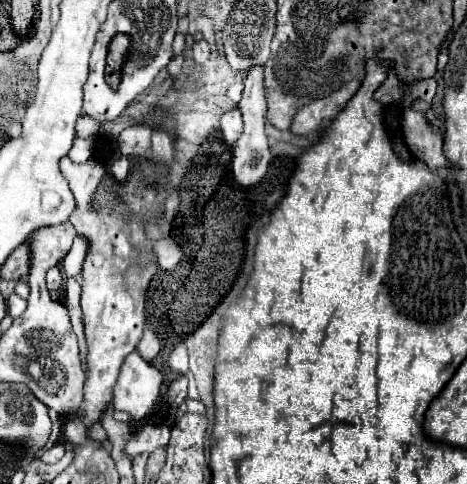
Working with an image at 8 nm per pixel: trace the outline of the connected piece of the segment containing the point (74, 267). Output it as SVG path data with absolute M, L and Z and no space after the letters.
M77 236L69 254L65 256L65 276L79 276L81 268L83 268L83 260L85 260L85 244L89 244L89 240L85 240L83 236Z

